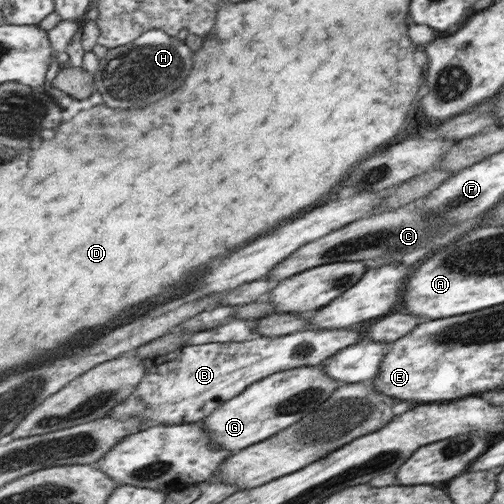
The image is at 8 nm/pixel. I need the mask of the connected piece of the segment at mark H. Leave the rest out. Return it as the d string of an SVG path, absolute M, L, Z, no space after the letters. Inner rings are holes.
M151 29L131 44L108 49L100 61L95 84L103 94L103 102L111 108L135 108L157 102L181 88L193 70L193 50L185 44L183 37Z

